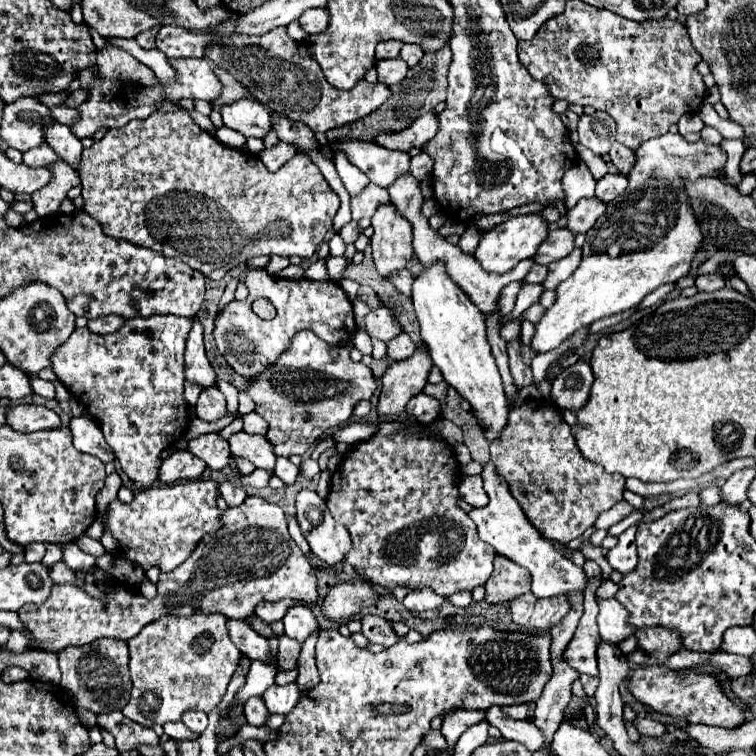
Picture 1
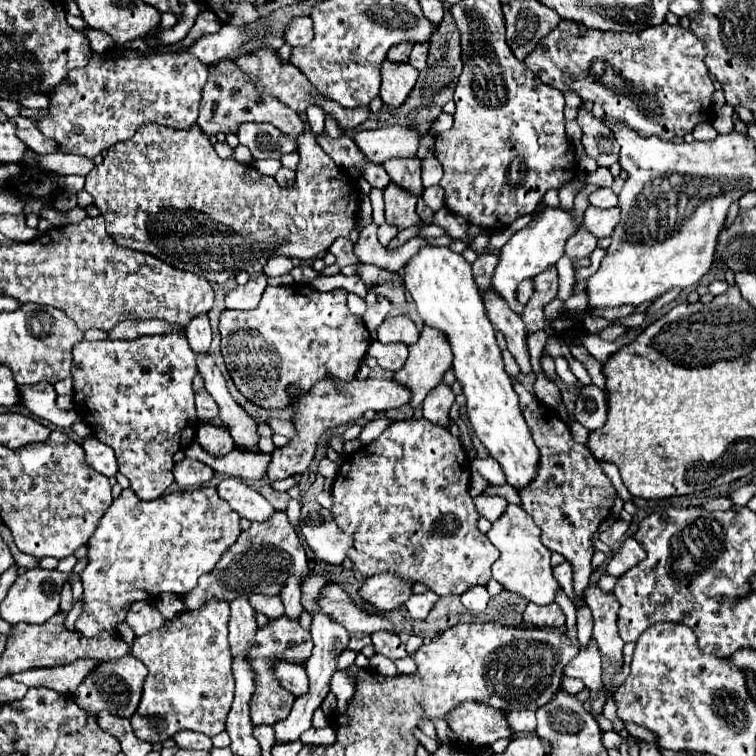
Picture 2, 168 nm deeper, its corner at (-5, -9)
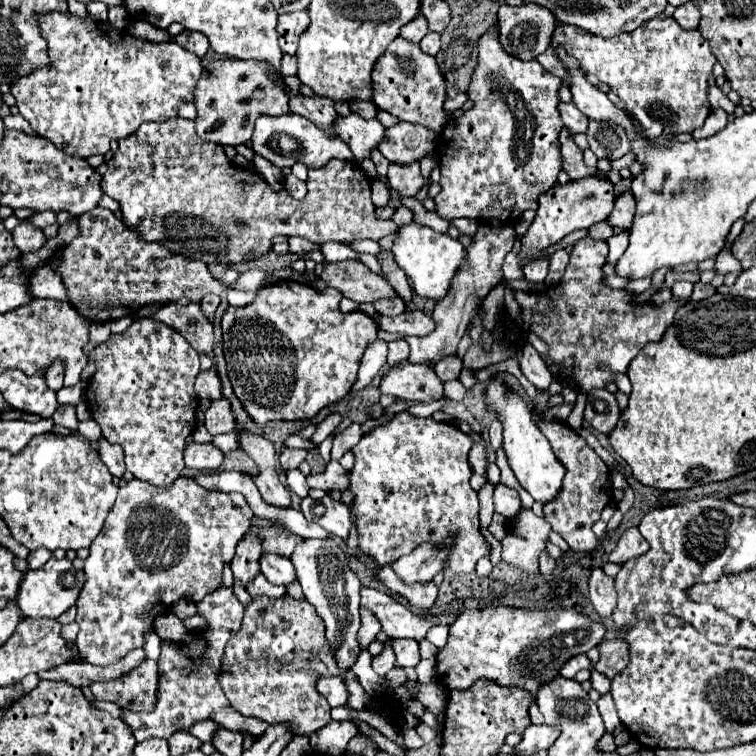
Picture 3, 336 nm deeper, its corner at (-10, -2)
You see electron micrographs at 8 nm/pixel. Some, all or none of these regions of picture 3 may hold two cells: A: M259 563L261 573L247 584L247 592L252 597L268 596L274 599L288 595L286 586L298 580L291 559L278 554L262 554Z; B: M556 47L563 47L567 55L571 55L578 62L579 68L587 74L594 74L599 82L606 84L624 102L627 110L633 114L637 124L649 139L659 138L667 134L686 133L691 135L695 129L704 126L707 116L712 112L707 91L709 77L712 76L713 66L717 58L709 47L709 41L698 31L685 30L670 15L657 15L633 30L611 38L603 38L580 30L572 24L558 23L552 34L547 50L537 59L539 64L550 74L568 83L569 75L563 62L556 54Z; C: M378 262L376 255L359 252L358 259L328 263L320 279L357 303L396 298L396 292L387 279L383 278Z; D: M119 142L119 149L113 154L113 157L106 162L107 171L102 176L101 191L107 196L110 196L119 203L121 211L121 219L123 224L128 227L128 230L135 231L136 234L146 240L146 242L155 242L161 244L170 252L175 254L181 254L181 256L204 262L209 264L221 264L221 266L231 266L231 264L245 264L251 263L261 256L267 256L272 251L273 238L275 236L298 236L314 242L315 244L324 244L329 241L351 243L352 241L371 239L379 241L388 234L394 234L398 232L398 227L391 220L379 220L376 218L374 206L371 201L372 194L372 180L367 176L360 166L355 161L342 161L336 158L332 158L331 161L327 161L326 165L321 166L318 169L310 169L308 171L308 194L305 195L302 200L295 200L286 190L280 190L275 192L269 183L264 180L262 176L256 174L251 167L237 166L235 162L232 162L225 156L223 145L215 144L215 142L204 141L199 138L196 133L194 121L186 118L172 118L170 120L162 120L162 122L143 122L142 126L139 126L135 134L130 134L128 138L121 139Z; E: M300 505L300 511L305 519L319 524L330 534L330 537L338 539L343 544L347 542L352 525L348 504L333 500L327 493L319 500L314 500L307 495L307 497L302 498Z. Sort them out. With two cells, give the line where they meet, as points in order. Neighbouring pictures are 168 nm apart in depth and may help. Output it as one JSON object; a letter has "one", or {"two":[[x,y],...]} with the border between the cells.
{"A":{"two":[[261,572],[269,581],[285,586]]},"B":"one","C":{"two":[[358,259],[372,271],[382,276]]},"D":"one","E":"one"}

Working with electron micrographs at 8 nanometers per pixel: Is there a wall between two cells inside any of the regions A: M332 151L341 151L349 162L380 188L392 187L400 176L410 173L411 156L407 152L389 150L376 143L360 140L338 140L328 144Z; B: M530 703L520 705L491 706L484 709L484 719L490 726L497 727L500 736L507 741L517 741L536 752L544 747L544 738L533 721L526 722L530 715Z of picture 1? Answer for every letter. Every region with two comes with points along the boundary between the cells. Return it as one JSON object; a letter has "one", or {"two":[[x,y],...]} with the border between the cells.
{"A":"one","B":{"two":[[500,707],[510,717],[525,719]]}}

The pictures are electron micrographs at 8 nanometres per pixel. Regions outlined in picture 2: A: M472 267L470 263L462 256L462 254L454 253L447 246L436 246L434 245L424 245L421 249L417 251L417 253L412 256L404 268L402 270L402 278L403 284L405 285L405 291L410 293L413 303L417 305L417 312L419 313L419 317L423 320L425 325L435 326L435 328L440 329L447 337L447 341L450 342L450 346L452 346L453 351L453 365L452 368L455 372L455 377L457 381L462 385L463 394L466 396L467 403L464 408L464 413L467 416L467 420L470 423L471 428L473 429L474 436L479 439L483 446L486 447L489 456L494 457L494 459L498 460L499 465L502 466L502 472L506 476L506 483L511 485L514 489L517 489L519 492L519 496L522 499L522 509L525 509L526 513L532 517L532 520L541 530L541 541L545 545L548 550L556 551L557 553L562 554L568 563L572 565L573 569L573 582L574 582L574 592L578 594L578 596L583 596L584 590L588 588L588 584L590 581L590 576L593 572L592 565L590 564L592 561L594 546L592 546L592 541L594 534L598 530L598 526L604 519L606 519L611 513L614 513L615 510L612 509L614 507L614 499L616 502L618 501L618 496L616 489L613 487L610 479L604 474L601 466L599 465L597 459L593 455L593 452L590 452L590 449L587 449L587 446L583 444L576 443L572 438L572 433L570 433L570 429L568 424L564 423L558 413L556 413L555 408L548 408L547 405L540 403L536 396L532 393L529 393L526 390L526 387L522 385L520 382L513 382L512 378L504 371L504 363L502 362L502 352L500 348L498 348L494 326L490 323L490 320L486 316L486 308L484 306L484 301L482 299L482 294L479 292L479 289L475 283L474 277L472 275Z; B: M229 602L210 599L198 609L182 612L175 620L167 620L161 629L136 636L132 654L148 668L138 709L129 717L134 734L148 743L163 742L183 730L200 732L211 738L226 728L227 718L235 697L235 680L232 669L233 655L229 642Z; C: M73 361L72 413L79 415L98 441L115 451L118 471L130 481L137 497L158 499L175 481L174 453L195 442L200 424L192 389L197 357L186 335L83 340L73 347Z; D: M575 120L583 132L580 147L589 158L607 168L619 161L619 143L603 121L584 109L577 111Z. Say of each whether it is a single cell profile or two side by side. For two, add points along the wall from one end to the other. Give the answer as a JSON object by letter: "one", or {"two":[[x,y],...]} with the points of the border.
{"A":{"two":[[513,382],[519,408],[539,451],[537,473],[531,483],[520,492]]},"B":"one","C":"one","D":"one"}

